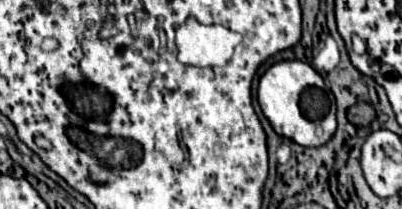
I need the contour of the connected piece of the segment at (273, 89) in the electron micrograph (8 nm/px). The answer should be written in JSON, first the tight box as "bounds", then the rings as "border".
{"bounds":[259,59,335,147],"border":[[[297,59],[271,65],[259,81],[259,105],[277,135],[287,137],[303,147],[319,147],[327,143],[335,129],[335,99],[325,87],[323,77],[309,65]]]}

